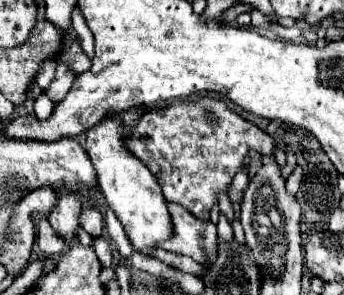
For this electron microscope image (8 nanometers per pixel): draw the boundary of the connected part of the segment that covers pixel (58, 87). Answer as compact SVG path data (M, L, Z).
M59 62L57 64L57 72L55 72L55 78L53 78L51 86L45 90L45 94L53 102L59 102L59 98L63 98L63 94L67 94L67 90L75 82L75 78L77 78L77 74L65 62Z

